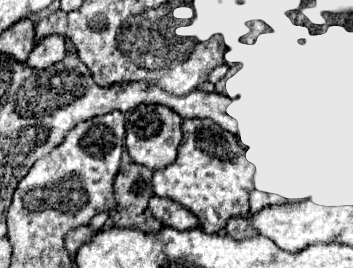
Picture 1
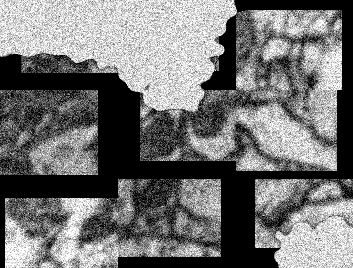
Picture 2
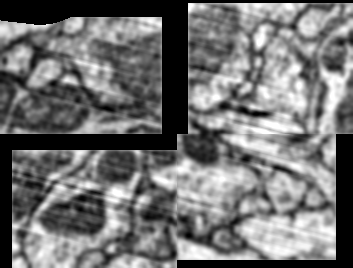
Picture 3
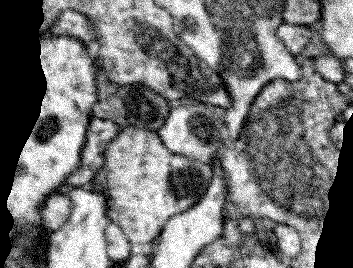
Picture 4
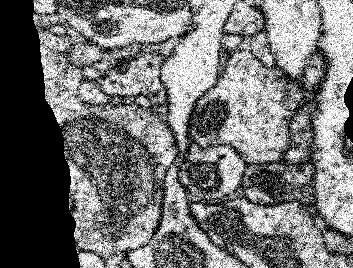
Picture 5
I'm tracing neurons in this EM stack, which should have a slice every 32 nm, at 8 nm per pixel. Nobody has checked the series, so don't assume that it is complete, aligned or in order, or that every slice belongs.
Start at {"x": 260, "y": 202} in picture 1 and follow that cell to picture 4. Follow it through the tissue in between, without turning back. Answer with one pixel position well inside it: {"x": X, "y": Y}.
{"x": 118, "y": 249}

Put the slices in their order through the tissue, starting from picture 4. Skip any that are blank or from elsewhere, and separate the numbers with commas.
4, 2, 5, 3, 1

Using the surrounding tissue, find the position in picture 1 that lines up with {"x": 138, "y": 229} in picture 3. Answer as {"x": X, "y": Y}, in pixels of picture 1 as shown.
{"x": 121, "y": 203}

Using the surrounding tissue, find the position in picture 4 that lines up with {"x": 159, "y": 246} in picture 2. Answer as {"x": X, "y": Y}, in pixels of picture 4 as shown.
{"x": 83, "y": 106}

